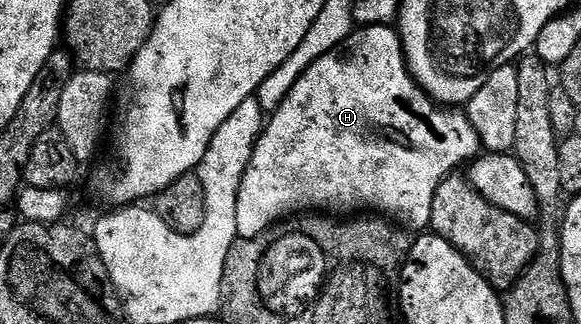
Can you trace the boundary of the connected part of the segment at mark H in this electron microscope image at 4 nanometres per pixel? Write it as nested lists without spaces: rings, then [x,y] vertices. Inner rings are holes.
[[[387,24],[378,26],[357,27],[351,36],[346,38],[334,50],[330,50],[318,62],[309,66],[294,82],[288,97],[278,106],[278,110],[271,113],[270,119],[264,125],[264,132],[252,151],[250,162],[244,167],[244,176],[240,180],[238,190],[238,237],[249,240],[261,236],[273,226],[281,223],[285,218],[295,217],[297,214],[364,214],[367,208],[373,208],[373,213],[384,218],[391,218],[401,229],[411,230],[420,234],[432,223],[432,199],[438,186],[447,176],[453,175],[456,168],[467,165],[481,155],[482,145],[474,126],[469,122],[463,111],[453,110],[448,106],[441,106],[432,97],[425,94],[423,88],[408,71],[408,63],[404,60],[404,47],[400,45],[400,36],[395,27]]]

